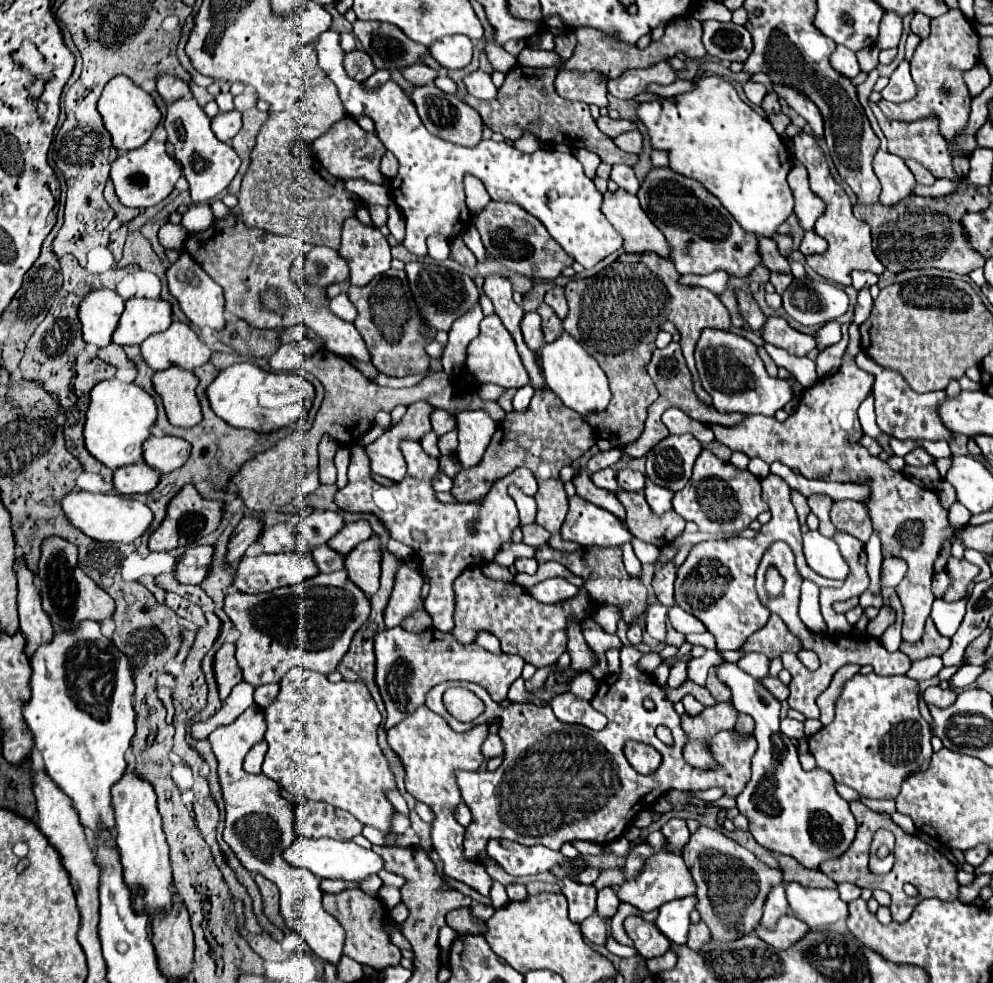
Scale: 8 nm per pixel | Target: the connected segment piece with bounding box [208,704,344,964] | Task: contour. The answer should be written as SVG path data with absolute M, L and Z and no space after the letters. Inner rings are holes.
M254 704L246 708L242 716L238 716L232 724L218 726L208 736L218 760L218 774L220 774L222 794L226 802L224 840L230 844L230 848L236 852L240 862L250 872L258 872L278 886L280 912L286 924L298 934L302 934L302 938L308 942L308 946L316 956L336 964L342 956L344 932L342 926L336 922L336 918L324 912L322 908L320 880L312 872L306 872L304 868L294 868L282 858L282 852L290 848L290 844L298 838L296 822L294 822L296 804L284 798L280 794L282 786L272 778L268 778L266 774L248 774L242 768L244 756L250 752L254 744L264 740L264 734L266 734L264 710Z

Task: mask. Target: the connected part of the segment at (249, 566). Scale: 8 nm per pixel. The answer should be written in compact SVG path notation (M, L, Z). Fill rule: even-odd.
M260 554L244 556L238 564L234 586L242 592L270 592L274 588L298 584L320 574L312 556L290 554Z

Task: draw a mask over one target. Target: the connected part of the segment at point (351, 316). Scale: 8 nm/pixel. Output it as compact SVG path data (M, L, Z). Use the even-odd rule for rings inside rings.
M344 292L338 294L336 298L332 298L330 310L344 321L353 323L356 319L356 308L354 308L354 304L350 302L348 296L346 296Z

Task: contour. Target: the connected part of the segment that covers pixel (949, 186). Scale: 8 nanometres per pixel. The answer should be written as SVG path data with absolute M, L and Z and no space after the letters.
M942 178L937 179L932 186L924 186L916 184L914 187L914 194L922 197L939 198L956 191L956 184L953 181Z

